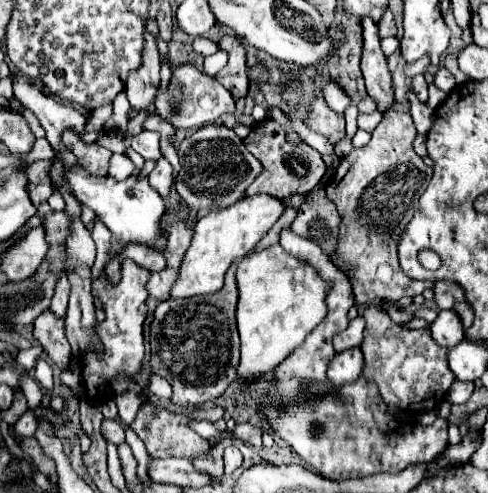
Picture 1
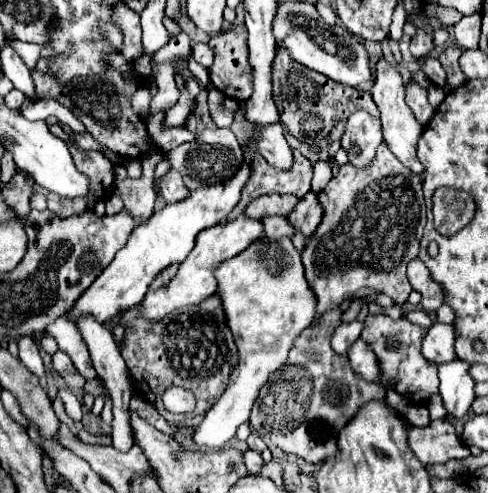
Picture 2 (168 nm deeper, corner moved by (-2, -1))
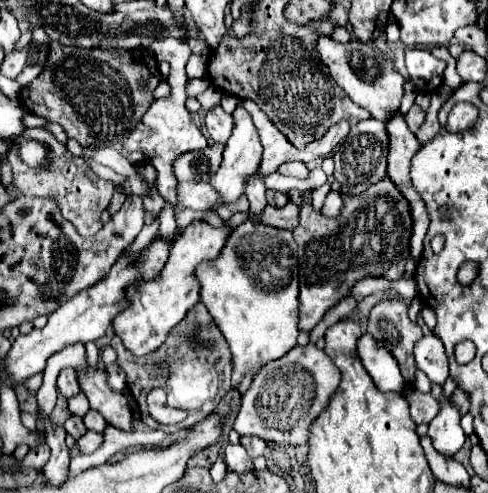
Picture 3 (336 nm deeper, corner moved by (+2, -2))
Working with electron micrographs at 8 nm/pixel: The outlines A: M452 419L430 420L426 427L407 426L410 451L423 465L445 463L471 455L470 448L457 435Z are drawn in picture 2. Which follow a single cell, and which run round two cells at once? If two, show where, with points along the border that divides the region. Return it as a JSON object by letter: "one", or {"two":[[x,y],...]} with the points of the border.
{"A":"one"}

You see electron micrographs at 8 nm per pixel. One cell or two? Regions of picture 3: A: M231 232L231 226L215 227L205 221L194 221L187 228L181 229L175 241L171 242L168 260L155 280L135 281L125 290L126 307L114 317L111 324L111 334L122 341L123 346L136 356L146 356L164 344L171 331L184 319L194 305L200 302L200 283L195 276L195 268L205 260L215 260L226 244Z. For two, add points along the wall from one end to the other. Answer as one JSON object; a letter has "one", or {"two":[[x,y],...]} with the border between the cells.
{"A":"one"}

